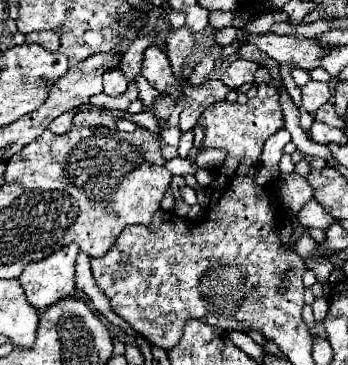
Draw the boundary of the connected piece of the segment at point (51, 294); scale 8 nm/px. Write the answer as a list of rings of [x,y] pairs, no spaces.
[[[69,244],[59,252],[23,268],[19,282],[25,290],[25,298],[33,308],[39,308],[39,314],[45,312],[55,300],[69,296],[75,290],[75,258],[77,244]]]

